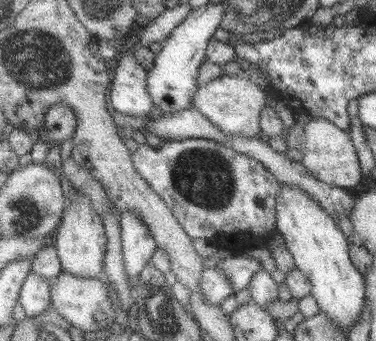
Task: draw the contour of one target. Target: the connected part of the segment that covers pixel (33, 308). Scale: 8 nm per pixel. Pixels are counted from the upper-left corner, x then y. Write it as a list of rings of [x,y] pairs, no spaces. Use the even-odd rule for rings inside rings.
[[[30,270],[20,293],[20,304],[26,316],[40,316],[46,312],[47,308],[50,308],[52,285],[53,280],[38,276],[34,270]]]

